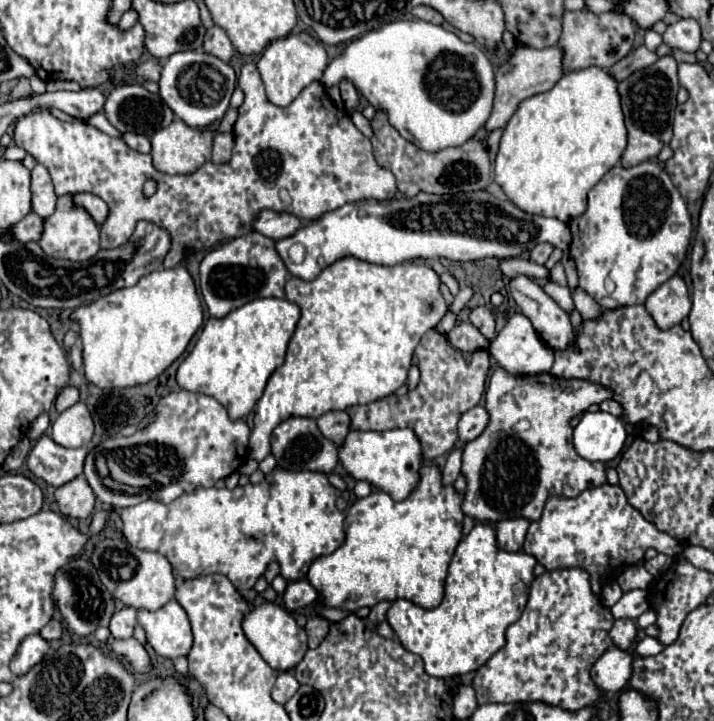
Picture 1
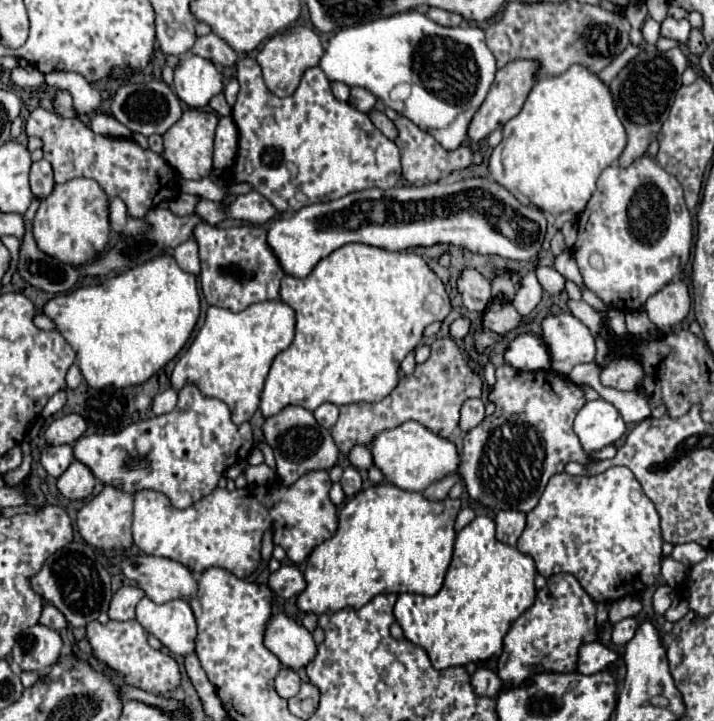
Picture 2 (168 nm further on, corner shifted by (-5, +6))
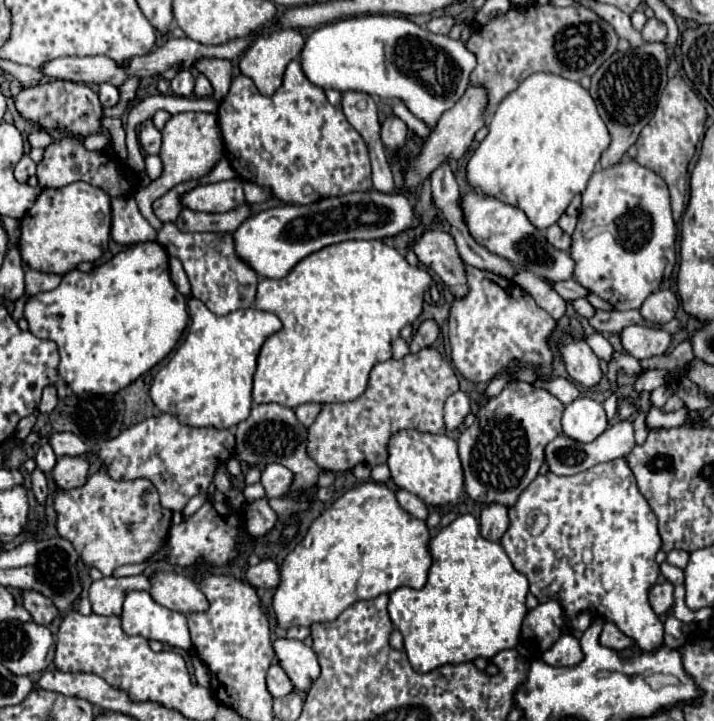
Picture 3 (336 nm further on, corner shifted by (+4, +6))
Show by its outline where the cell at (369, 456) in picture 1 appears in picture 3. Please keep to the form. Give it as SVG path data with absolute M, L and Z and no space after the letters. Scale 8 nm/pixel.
M402 430L392 436L388 444L388 466L392 480L398 488L416 494L428 506L442 508L446 504L456 506L464 500L464 472L458 456L456 440L448 434L420 434L416 430Z

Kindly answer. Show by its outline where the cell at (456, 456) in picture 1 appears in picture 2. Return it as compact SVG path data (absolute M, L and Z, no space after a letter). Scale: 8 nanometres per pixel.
M449 474L449 476L445 476L445 478L433 482L431 486L427 486L427 488L423 490L423 494L425 494L427 498L431 498L431 500L443 500L443 498L449 494L451 486L453 486L455 482L459 482L459 480L461 480L461 478L459 478L457 474Z

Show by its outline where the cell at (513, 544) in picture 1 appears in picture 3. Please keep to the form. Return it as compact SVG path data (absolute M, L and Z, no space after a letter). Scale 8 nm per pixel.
M502 504L486 506L480 514L480 534L490 542L498 542L506 530L508 530L506 506Z

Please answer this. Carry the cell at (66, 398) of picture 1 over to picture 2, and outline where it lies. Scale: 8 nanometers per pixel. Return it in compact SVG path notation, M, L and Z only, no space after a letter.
M65 390L57 392L57 394L47 402L47 406L45 406L45 410L43 410L43 416L45 416L45 418L51 418L53 414L57 414L57 412L65 406L65 402L67 402L67 394L65 394Z

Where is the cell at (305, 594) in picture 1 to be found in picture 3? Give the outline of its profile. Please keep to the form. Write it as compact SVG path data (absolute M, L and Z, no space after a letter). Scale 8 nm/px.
M262 560L260 564L250 566L246 570L246 580L254 588L276 588L276 580L280 580L280 576L278 576L278 568L272 560Z

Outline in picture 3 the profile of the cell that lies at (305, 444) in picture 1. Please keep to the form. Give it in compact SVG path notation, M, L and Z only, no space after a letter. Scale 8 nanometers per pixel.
M254 404L250 416L236 428L234 458L258 468L270 462L284 464L294 472L294 490L308 490L316 486L322 468L306 454L306 434L306 426L296 420L292 408L280 404Z

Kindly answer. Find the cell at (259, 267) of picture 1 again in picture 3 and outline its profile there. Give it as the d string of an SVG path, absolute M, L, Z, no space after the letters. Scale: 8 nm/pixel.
M166 222L158 232L156 242L164 246L168 256L174 256L182 262L184 272L188 274L192 296L202 300L212 312L228 314L240 308L252 308L258 276L256 272L236 256L232 234L216 232L180 232L174 222Z

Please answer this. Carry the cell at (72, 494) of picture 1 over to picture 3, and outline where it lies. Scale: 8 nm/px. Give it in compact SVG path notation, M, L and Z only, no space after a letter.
M62 456L52 470L52 480L64 490L72 490L86 482L88 468L90 464L84 456Z

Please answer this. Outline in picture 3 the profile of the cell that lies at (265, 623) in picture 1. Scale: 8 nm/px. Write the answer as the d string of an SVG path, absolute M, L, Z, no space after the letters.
M288 638L276 640L272 646L280 660L280 666L292 680L294 688L298 692L308 692L314 680L318 680L320 676L320 664L312 648L304 646L304 642L300 640L288 640Z

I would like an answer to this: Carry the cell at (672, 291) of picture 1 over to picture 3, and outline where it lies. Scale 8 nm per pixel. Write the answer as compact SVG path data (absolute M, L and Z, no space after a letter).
M658 290L652 296L648 296L648 300L642 304L640 312L642 312L644 320L662 326L674 318L676 308L678 308L678 298L670 290Z

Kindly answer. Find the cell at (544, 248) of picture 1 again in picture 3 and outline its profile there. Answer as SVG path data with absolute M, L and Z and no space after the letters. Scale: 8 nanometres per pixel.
M552 224L552 226L546 230L546 240L548 240L554 248L560 248L560 250L568 250L570 244L572 244L570 234L566 234L558 224Z

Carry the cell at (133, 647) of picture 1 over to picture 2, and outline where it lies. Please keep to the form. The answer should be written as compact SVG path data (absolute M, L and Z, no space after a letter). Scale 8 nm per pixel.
M109 620L107 624L93 622L87 626L87 638L93 646L95 656L105 662L111 670L119 672L127 684L137 686L141 690L149 690L153 694L157 692L167 692L179 688L179 666L177 662L163 654L161 650L155 650L147 644L147 632L137 620L127 620L127 622L115 622Z

